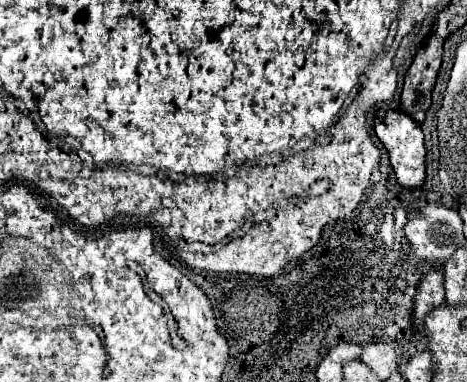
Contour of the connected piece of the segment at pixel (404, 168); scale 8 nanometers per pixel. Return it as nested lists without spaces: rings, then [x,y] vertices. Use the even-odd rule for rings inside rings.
[[[384,111],[384,115],[374,125],[374,131],[376,131],[378,139],[382,141],[384,149],[390,155],[390,163],[392,163],[392,169],[396,173],[398,185],[402,185],[406,189],[422,187],[424,185],[424,157],[426,157],[426,149],[424,149],[424,135],[420,131],[420,125],[414,123],[410,117],[406,117],[400,111]]]

